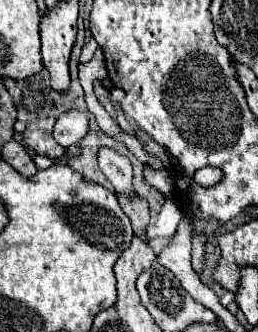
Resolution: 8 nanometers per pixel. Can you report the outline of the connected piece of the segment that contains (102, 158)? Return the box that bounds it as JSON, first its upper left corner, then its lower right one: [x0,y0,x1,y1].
[99,148,135,196]

